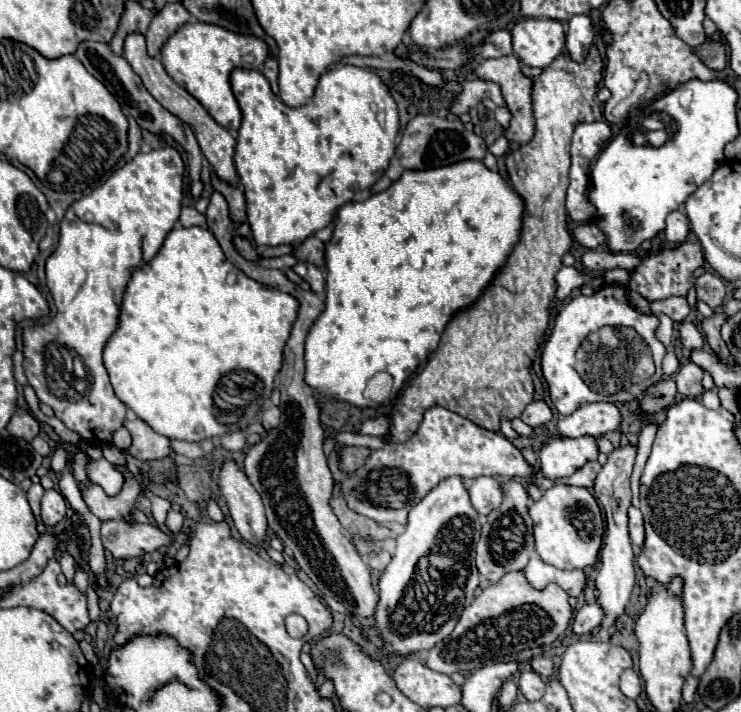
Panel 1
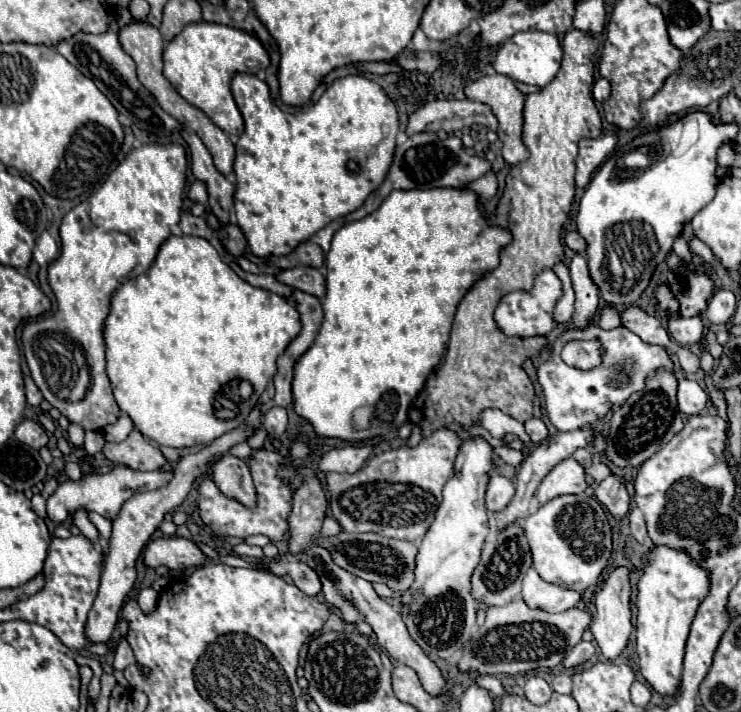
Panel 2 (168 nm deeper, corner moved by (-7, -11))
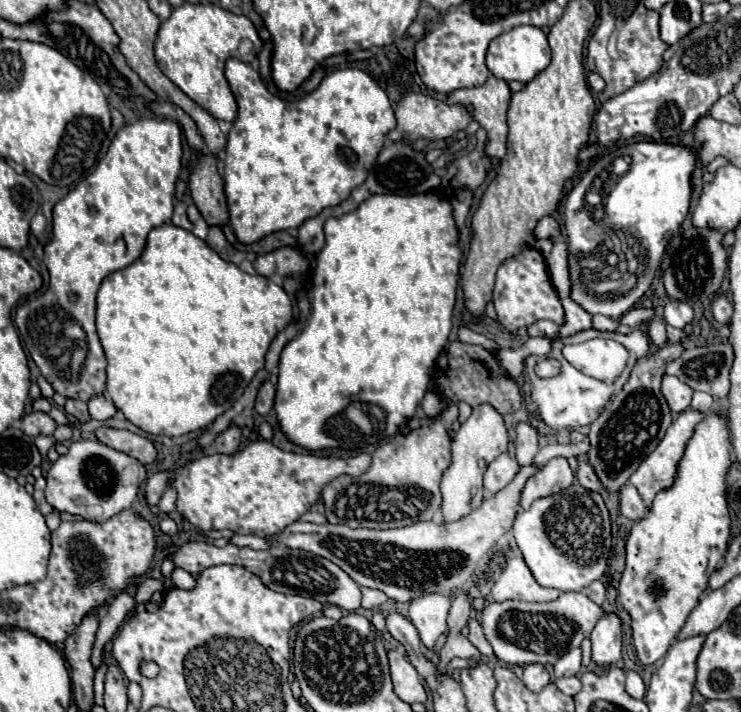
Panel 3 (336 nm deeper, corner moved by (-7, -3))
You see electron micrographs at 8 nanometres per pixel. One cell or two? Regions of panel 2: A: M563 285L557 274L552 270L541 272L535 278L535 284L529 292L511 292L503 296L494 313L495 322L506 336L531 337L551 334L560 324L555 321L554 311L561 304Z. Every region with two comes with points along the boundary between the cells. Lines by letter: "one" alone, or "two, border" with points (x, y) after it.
A: one

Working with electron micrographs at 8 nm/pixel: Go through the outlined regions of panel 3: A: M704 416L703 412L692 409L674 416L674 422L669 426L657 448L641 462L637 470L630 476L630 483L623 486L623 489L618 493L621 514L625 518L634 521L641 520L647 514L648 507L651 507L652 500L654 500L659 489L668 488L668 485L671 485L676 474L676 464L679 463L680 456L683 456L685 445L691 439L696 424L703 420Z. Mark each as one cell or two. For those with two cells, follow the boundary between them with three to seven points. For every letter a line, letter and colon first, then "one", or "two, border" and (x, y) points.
A: two, border (630, 482), (642, 501), (648, 506)

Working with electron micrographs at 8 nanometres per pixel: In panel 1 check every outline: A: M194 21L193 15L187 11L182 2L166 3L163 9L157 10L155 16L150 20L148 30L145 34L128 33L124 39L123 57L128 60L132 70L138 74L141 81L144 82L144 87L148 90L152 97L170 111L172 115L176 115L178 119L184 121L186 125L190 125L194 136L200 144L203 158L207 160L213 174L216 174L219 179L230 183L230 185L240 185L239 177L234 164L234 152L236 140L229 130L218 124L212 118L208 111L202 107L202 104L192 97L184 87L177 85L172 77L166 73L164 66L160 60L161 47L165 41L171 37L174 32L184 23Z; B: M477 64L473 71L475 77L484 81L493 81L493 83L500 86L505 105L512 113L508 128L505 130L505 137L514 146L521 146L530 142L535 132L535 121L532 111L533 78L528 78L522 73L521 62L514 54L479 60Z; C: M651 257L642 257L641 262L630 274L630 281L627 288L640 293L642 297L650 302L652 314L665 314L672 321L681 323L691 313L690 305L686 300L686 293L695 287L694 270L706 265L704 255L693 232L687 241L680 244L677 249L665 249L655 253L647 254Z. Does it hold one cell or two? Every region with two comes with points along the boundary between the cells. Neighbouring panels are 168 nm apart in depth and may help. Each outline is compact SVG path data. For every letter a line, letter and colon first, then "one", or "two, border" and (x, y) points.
A: two, border (145, 34), (147, 51), (152, 56), (159, 58)
B: one
C: two, border (685, 296), (672, 295), (650, 302)

